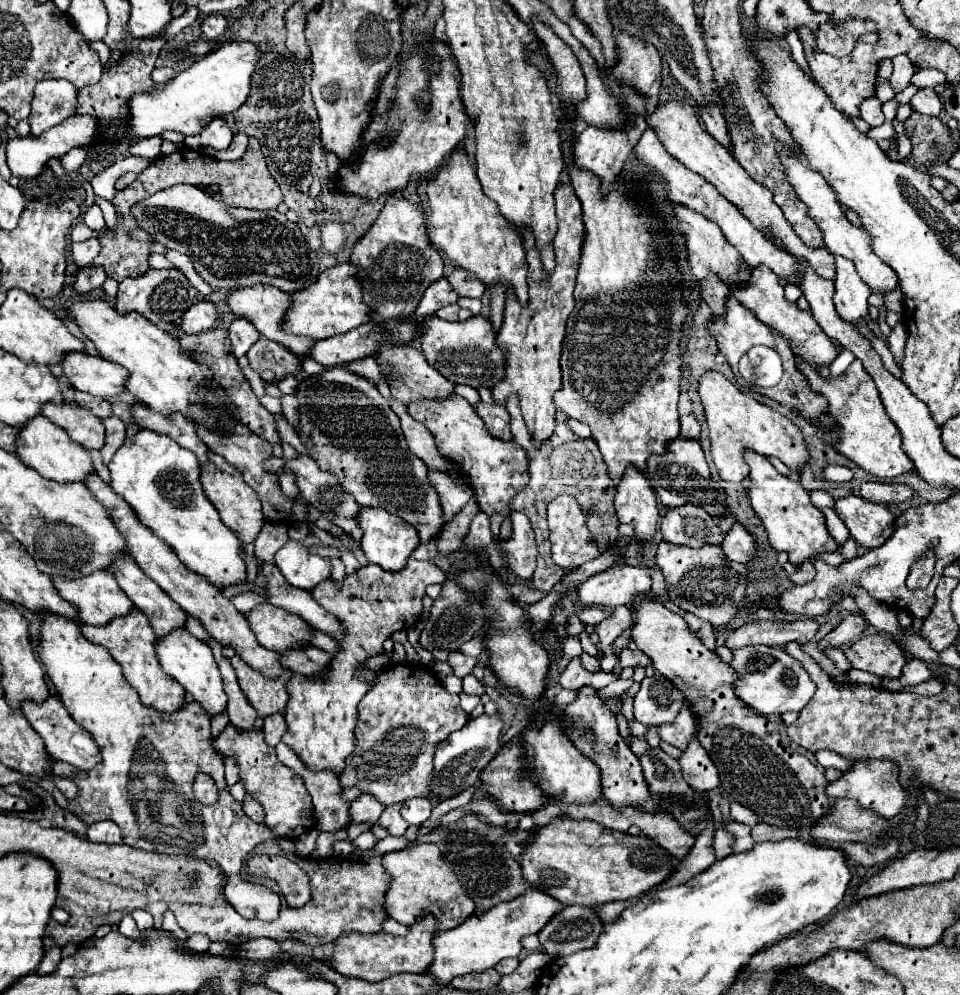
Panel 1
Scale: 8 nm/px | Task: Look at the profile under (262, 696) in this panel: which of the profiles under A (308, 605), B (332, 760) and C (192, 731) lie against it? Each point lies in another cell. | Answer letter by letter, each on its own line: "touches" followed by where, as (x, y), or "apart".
A: apart
B: touches (288, 693)
C: apart

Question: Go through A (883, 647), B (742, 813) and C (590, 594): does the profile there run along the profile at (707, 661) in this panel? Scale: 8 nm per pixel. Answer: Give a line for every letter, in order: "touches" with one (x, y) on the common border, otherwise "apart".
A: apart
B: touches (748, 808)
C: touches (640, 596)

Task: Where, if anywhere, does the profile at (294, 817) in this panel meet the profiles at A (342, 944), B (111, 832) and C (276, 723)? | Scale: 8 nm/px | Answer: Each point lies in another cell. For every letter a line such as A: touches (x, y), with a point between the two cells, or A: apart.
A: apart
B: apart
C: touches (265, 741)

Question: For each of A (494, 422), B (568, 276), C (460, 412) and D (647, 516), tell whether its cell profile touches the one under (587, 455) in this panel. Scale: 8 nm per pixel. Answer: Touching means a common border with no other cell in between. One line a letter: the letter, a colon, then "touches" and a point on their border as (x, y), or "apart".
A: touches (509, 421)
B: touches (525, 423)
C: touches (528, 461)
D: touches (613, 504)

